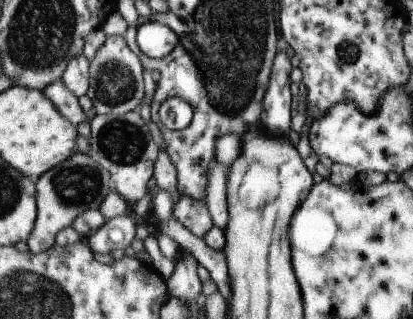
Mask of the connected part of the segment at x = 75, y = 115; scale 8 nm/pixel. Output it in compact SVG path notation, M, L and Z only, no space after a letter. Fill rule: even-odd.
M62 80L53 82L43 90L43 94L57 106L57 110L73 124L79 125L83 122L90 122L89 116L79 104L79 97L75 96Z

